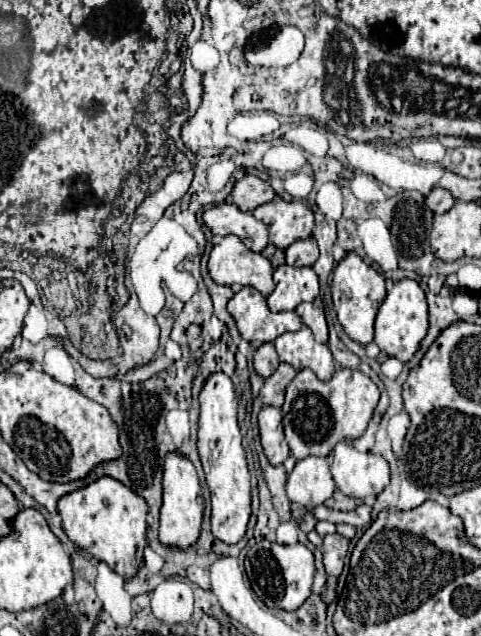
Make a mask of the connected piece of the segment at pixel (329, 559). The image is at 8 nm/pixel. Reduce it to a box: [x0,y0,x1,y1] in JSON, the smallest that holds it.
[323,533,349,575]

